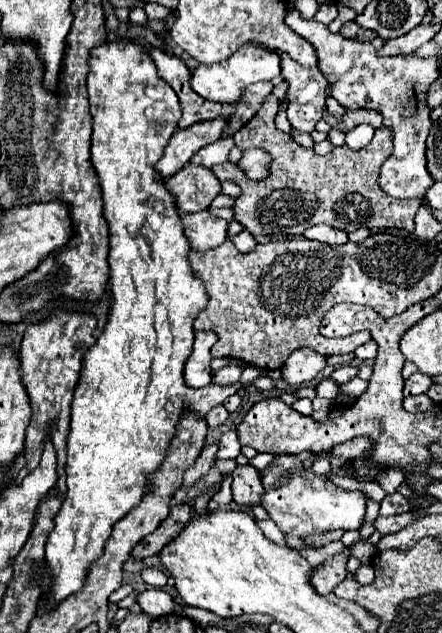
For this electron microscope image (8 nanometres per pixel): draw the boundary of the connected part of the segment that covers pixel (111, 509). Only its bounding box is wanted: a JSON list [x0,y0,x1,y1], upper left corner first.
[45,40,267,604]

